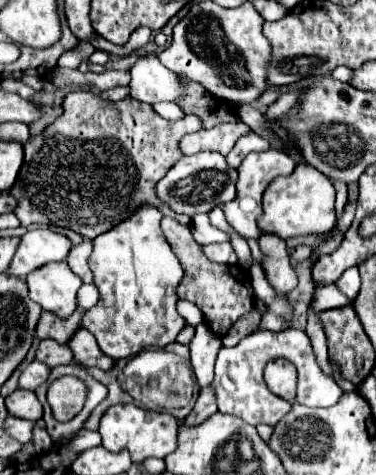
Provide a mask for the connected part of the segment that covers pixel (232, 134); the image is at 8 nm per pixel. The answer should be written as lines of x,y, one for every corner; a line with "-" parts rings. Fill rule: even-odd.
224,123
214,129
202,129
186,135
180,141
180,149
184,155
194,155
198,151
218,151
222,155
228,155
236,141
246,133
250,133
250,127
244,123

